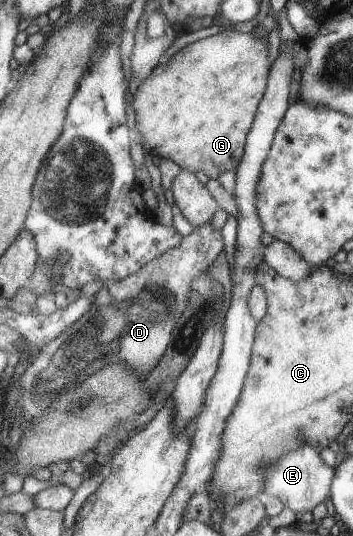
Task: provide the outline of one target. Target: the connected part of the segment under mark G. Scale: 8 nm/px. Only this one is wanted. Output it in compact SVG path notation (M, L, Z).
M227 28L217 35L186 45L168 61L162 61L134 95L136 136L144 151L170 159L191 173L203 171L210 179L216 180L226 171L236 171L244 159L249 133L268 88L271 67L267 39L256 32L240 33Z

